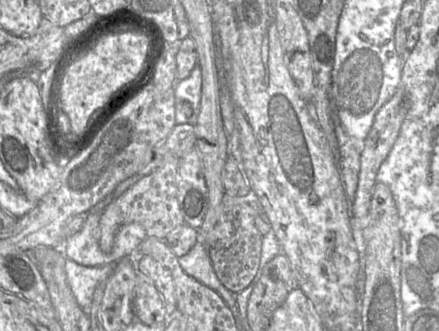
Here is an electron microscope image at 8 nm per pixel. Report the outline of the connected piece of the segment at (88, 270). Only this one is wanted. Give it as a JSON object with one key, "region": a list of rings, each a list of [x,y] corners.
{"region":[[[66,259],[67,283],[80,308],[88,311],[96,288],[106,282],[113,271],[114,265],[87,267]]]}

